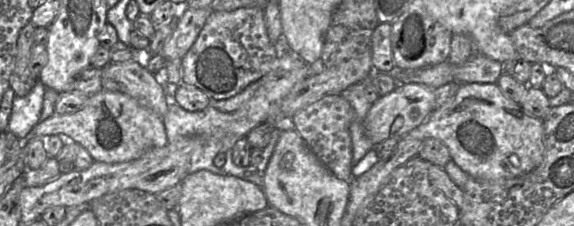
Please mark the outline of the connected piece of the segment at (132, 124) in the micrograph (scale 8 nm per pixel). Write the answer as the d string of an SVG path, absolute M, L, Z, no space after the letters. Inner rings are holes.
M105 89L90 95L78 111L63 115L54 113L51 117L35 125L25 137L19 138L20 148L24 149L26 144L35 137L52 135L59 135L63 141L79 143L89 152L94 161L109 164L138 159L149 149L164 147L168 143L163 117L140 105L129 95Z

